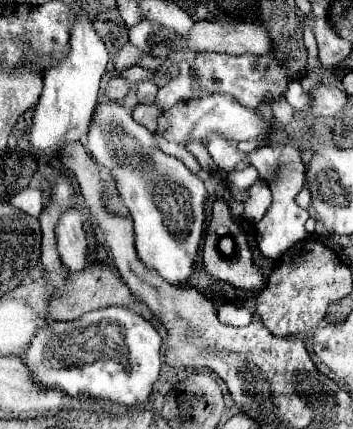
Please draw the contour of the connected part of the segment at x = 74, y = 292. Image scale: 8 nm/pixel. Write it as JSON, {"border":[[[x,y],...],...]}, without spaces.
{"border":[[[93,265],[93,267],[87,267],[85,271],[71,273],[67,277],[67,281],[65,281],[65,287],[53,297],[53,301],[47,303],[45,319],[51,319],[51,321],[73,321],[73,319],[77,319],[77,317],[81,317],[85,313],[101,309],[101,307],[109,307],[109,305],[121,305],[121,307],[133,309],[135,313],[143,315],[147,321],[151,321],[161,331],[161,323],[153,317],[153,313],[141,301],[137,301],[131,295],[129,287],[109,267],[103,267],[103,265]]]}

